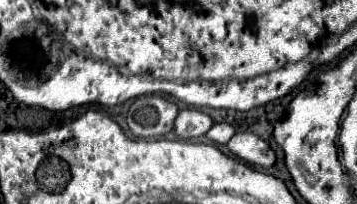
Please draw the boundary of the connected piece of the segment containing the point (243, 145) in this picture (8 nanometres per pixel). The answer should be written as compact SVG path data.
M235 133L231 137L231 141L227 143L227 147L233 155L237 155L239 159L243 159L251 165L267 169L275 163L273 149L253 133Z

